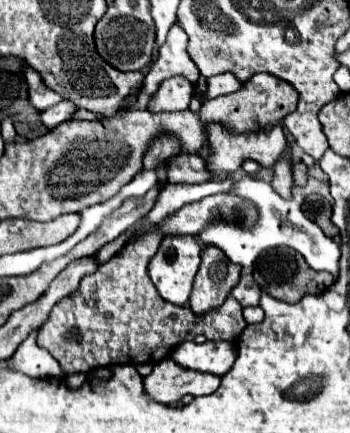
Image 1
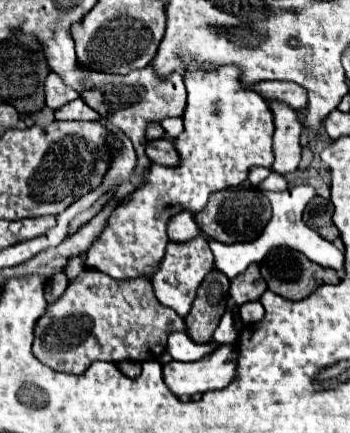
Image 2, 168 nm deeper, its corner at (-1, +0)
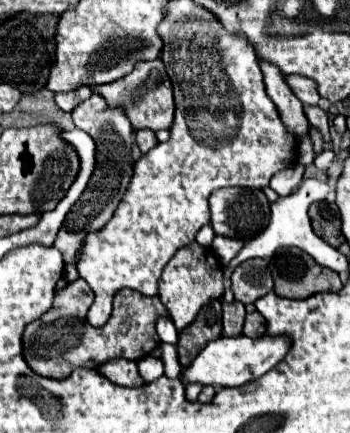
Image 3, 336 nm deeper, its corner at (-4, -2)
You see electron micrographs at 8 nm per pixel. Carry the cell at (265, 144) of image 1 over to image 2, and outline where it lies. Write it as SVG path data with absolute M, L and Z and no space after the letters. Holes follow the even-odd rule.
M227 65L215 71L191 67L185 73L185 87L185 131L173 141L181 163L177 167L153 163L145 177L145 185L123 199L101 237L87 251L87 265L113 279L153 275L165 253L165 245L169 243L165 225L173 215L173 207L197 213L205 207L211 193L243 183L249 167L269 167L273 113L261 95L247 91L247 87L239 81L239 67Z

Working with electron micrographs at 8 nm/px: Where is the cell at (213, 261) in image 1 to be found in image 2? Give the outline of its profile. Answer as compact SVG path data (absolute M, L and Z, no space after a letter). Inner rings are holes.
M211 269L211 273L199 285L193 307L185 317L189 329L187 333L191 335L191 339L195 339L197 343L211 341L211 335L227 309L225 305L227 297L229 297L227 275L223 275L219 269Z

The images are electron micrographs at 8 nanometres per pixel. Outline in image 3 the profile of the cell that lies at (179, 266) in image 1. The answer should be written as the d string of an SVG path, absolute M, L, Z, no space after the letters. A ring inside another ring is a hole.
M194 241L188 247L182 247L174 253L174 257L168 261L166 269L162 271L160 285L158 285L160 287L158 297L164 303L168 315L174 321L178 331L182 331L186 325L190 325L196 319L196 313L204 305L222 297L222 293L224 293L222 277L224 277L222 265L214 257L212 249L206 249Z

